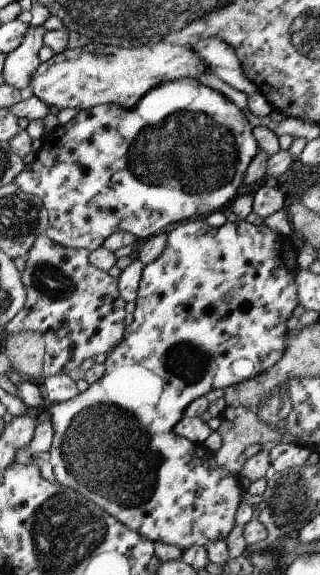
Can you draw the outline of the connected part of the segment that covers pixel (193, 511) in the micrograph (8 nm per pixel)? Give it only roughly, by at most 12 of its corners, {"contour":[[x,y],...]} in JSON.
{"contour":[[177,223],[103,376],[47,404],[55,481],[151,543],[243,491],[173,426],[285,352],[296,246]]}

